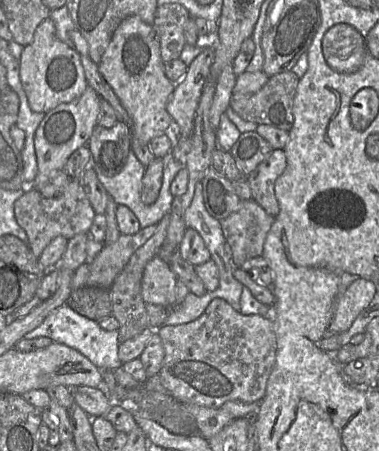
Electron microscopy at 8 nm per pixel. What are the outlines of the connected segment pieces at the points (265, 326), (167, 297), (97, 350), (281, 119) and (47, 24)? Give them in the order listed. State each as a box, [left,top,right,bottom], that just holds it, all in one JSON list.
[[158,298,277,408],[143,256,177,307],[23,304,123,370],[230,71,300,132],[19,17,88,113]]

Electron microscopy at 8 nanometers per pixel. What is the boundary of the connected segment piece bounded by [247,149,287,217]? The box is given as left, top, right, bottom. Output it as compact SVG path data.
M274 149L269 157L247 176L252 190L252 199L273 217L279 213L275 182L285 170L286 162L284 150Z

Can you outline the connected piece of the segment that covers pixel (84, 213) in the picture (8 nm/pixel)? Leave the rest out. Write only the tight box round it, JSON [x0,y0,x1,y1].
[14,177,96,259]

